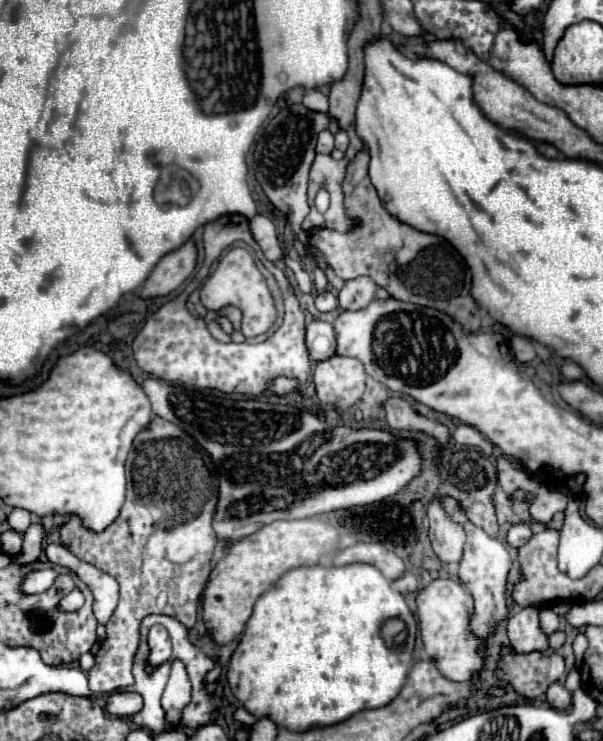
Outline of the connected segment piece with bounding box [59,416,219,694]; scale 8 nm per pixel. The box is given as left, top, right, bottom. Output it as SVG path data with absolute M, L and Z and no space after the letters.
M153 416L151 424L135 436L135 444L131 448L131 456L127 456L127 500L121 508L119 518L107 526L103 532L91 532L91 528L83 526L79 516L71 516L59 530L61 542L79 558L85 560L99 570L111 574L121 584L121 602L115 608L113 616L105 624L107 638L97 652L97 662L93 670L87 672L89 688L93 692L113 692L131 686L133 674L131 664L139 644L139 624L149 614L169 614L191 628L197 620L197 604L199 596L205 588L205 582L211 572L211 558L217 544L215 530L211 528L211 520L215 514L215 504L219 500L219 480L215 480L213 472L207 466L207 452L199 448L195 438L187 436L177 424L163 420L161 416Z

